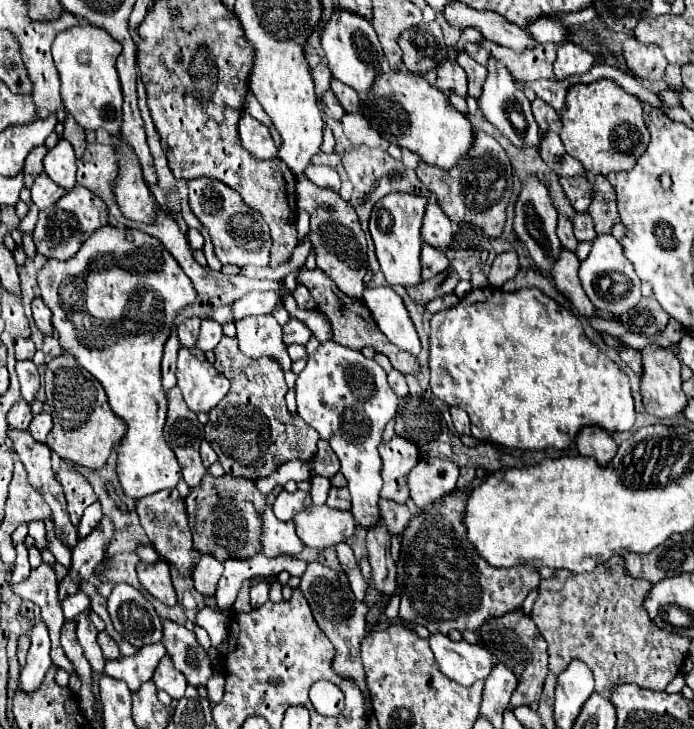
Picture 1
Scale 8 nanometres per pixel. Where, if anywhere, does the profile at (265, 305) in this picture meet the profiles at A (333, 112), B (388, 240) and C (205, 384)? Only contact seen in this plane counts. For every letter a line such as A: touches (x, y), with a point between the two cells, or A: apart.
A: apart
B: apart
C: apart

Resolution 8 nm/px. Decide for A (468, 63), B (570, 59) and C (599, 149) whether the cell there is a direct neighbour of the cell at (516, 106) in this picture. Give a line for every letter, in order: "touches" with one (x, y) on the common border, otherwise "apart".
A: touches (484, 82)
B: apart
C: apart

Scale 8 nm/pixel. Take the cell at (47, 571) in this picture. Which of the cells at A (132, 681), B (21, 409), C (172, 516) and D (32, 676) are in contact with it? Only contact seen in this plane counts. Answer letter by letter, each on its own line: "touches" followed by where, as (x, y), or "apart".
A: apart
B: apart
C: apart
D: touches (49, 638)

